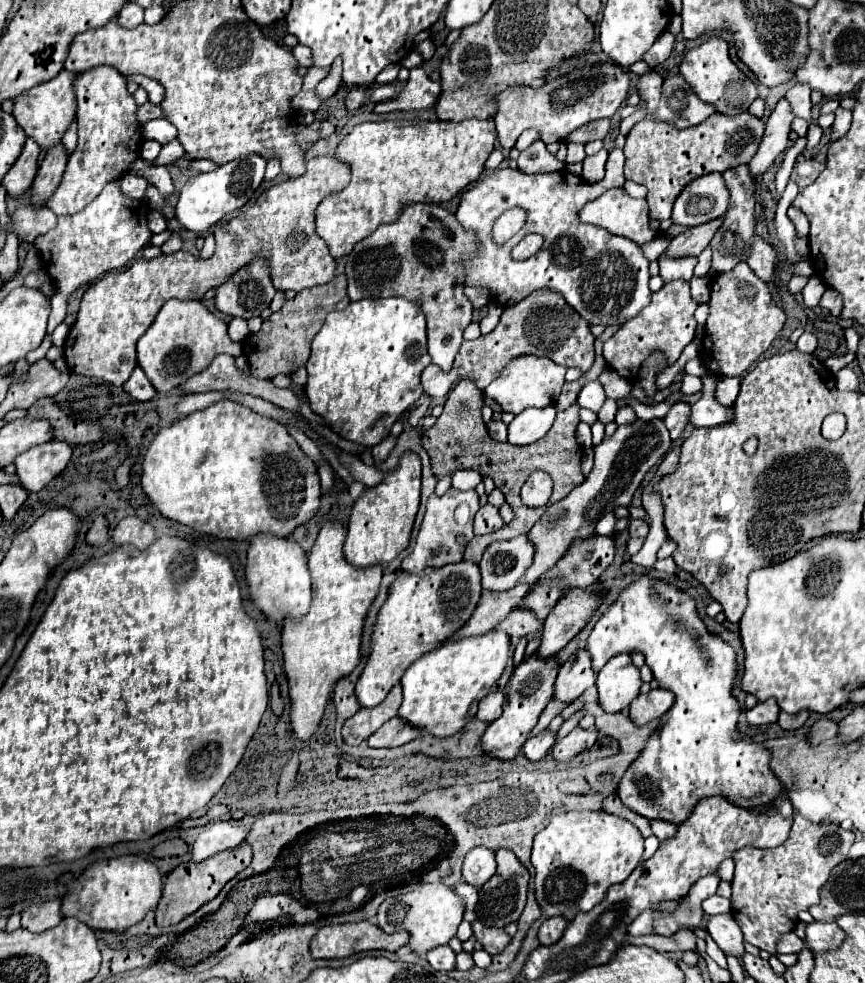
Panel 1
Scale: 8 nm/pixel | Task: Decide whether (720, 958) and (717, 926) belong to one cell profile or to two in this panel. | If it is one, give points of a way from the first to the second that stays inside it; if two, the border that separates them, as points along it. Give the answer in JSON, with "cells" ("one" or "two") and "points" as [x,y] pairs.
{"cells":"two","points":[[707,934],[710,934],[712,936],[712,939],[714,939],[716,945],[718,945],[718,947],[724,952],[724,955],[727,956]]}

